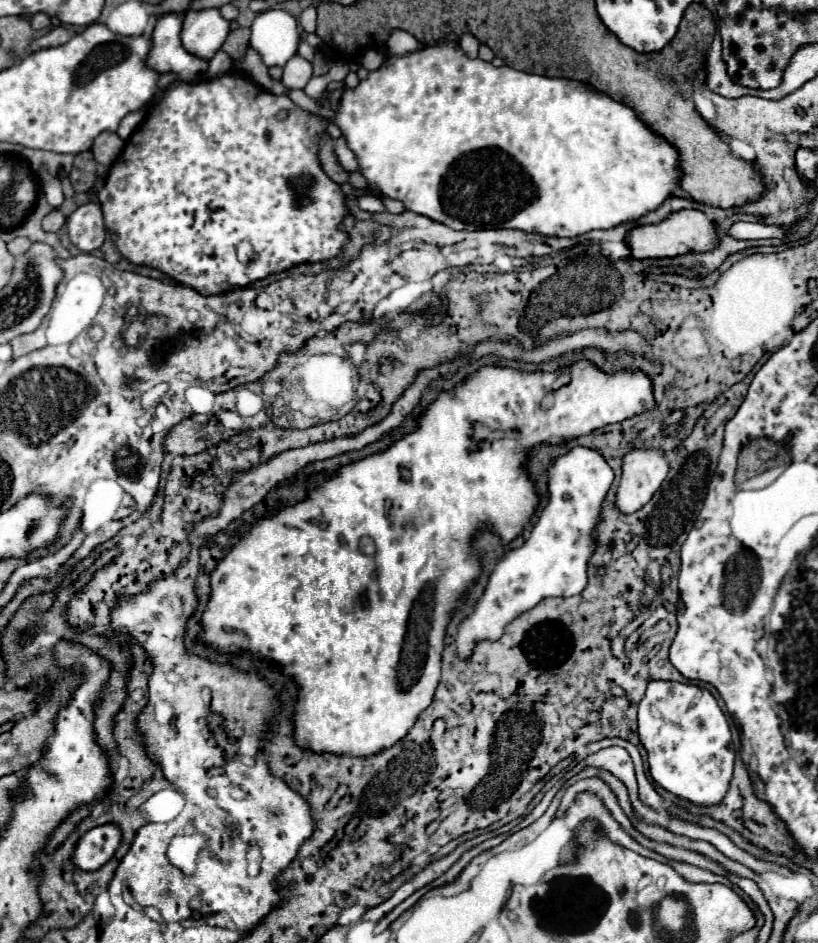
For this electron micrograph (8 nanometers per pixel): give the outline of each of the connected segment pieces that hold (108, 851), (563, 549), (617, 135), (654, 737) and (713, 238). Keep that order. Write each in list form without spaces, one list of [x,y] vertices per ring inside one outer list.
[[[102,824],[88,830],[74,852],[74,862],[80,870],[92,872],[104,866],[120,846],[122,832],[116,824]]]
[[[574,448],[570,450],[566,456],[560,456],[556,460],[556,464],[550,468],[550,480],[548,480],[548,490],[550,490],[550,502],[548,506],[542,510],[532,536],[524,542],[524,546],[508,552],[502,562],[494,568],[494,572],[490,574],[490,582],[486,586],[486,594],[476,602],[474,612],[460,624],[458,630],[458,656],[466,658],[474,644],[478,640],[498,640],[506,628],[508,622],[512,622],[518,614],[534,608],[542,598],[548,596],[576,596],[580,594],[586,584],[586,564],[594,552],[594,540],[592,540],[592,528],[598,522],[598,512],[600,512],[600,504],[610,488],[614,480],[614,472],[612,468],[604,462],[604,458],[590,450],[590,448]]]
[[[440,44],[440,46],[430,46],[430,48],[422,48],[422,50],[416,50],[412,52],[410,56],[400,56],[400,58],[390,58],[386,60],[378,70],[370,72],[366,80],[362,80],[358,84],[358,88],[350,90],[346,88],[342,98],[340,98],[340,106],[338,106],[338,114],[336,114],[336,124],[338,128],[342,130],[342,134],[346,136],[346,142],[348,146],[356,152],[358,160],[360,160],[360,172],[364,174],[364,178],[368,180],[370,188],[378,188],[384,196],[388,198],[396,198],[396,200],[402,200],[406,210],[410,212],[416,212],[416,214],[422,214],[422,216],[428,216],[436,222],[442,222],[454,230],[488,230],[488,228],[516,228],[516,230],[522,230],[522,232],[536,232],[536,234],[544,234],[544,236],[558,236],[558,238],[574,238],[574,236],[580,236],[580,234],[586,234],[590,230],[610,230],[610,228],[616,228],[620,224],[626,224],[626,222],[636,222],[640,220],[644,214],[652,212],[652,210],[658,210],[666,198],[674,196],[680,186],[676,186],[676,150],[672,150],[672,146],[668,146],[668,142],[664,142],[664,138],[656,138],[656,134],[652,134],[652,130],[648,130],[648,126],[638,118],[638,114],[624,102],[618,102],[618,100],[612,100],[608,94],[604,92],[598,92],[594,90],[592,86],[588,84],[582,84],[582,82],[576,82],[576,80],[566,80],[566,78],[546,78],[546,76],[536,76],[536,74],[526,74],[526,72],[518,72],[514,68],[508,68],[508,66],[502,66],[502,68],[494,68],[490,62],[482,62],[480,58],[476,60],[470,60],[460,48],[454,48],[450,44]]]
[[[650,682],[638,706],[638,736],[648,752],[650,776],[664,790],[694,806],[716,806],[724,800],[732,780],[734,748],[728,720],[706,688]]]
[[[680,210],[670,214],[664,222],[652,226],[636,226],[628,234],[628,244],[632,258],[676,258],[692,252],[710,252],[718,246],[718,230],[714,220],[710,220],[700,210]]]

